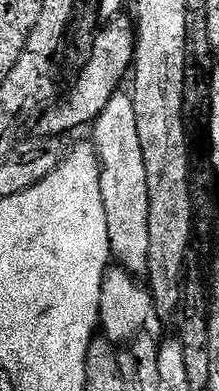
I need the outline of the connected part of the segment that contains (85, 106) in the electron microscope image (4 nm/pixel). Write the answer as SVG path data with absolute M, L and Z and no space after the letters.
M117 16L105 21L99 27L96 39L90 52L90 60L75 75L72 91L52 103L35 119L35 133L41 138L60 138L71 130L91 127L97 116L110 104L110 100L121 89L120 81L129 77L136 61L137 27L125 16Z

